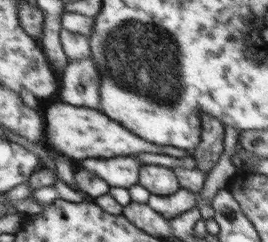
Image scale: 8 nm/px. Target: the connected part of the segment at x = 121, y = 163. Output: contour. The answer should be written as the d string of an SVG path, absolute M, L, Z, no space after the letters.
M117 156L113 160L111 158L109 160L87 158L81 162L81 166L87 168L89 172L95 172L97 176L101 176L111 186L129 188L129 186L137 184L137 172L139 172L142 164L136 157Z

